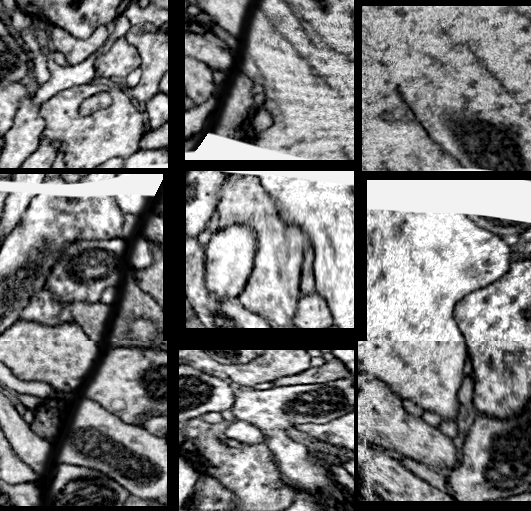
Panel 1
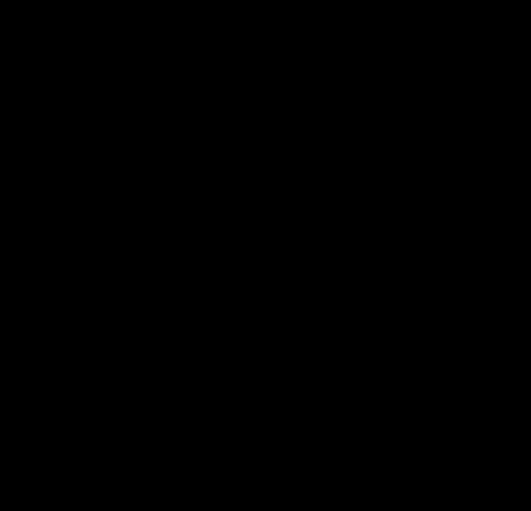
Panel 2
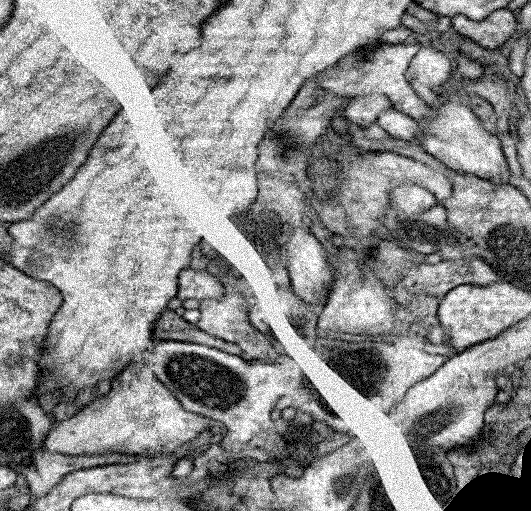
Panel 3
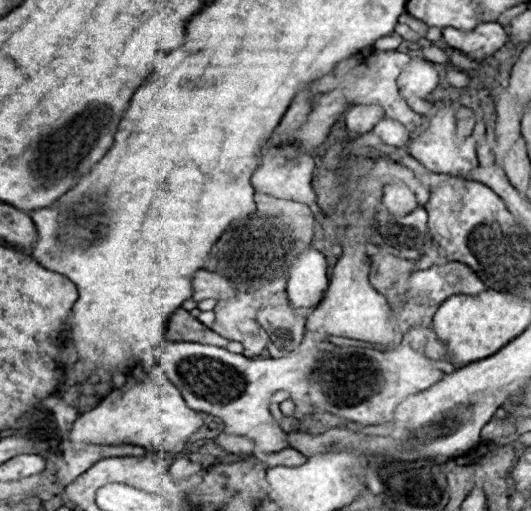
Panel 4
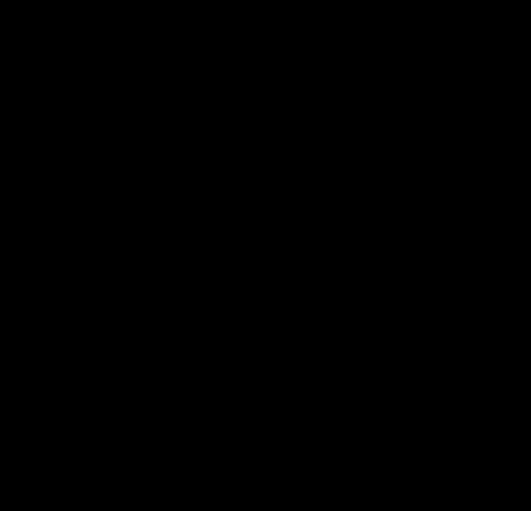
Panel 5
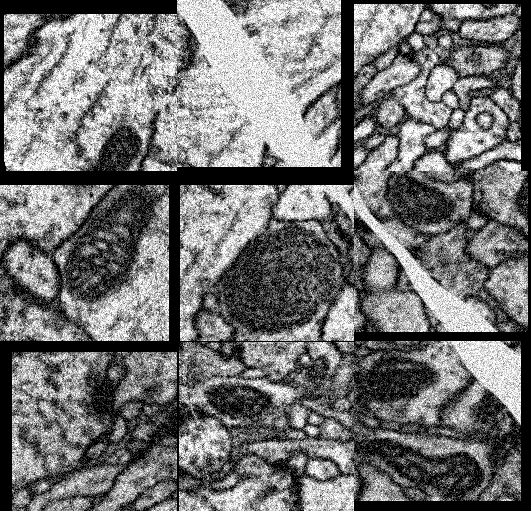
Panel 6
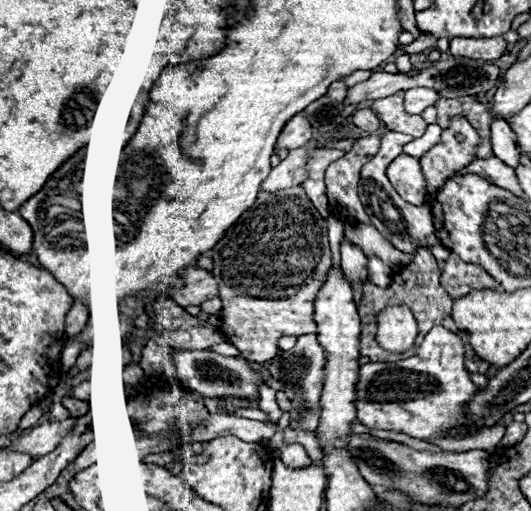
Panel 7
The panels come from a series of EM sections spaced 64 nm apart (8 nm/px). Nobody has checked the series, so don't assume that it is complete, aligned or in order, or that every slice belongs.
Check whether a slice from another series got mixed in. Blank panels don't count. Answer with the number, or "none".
none

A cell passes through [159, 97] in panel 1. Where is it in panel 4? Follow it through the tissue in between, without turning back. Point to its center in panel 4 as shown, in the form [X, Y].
[393, 133]

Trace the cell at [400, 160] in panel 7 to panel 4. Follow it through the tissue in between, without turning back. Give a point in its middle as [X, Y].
[401, 200]

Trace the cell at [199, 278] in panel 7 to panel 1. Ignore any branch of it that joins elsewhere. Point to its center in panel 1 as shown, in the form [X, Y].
[312, 315]

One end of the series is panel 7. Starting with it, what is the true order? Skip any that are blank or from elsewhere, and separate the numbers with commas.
7, 6, 4, 3, 1

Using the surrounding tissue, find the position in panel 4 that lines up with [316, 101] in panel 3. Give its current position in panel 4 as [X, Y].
[314, 105]

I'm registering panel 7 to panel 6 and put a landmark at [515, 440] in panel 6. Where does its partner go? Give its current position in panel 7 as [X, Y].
[500, 453]

